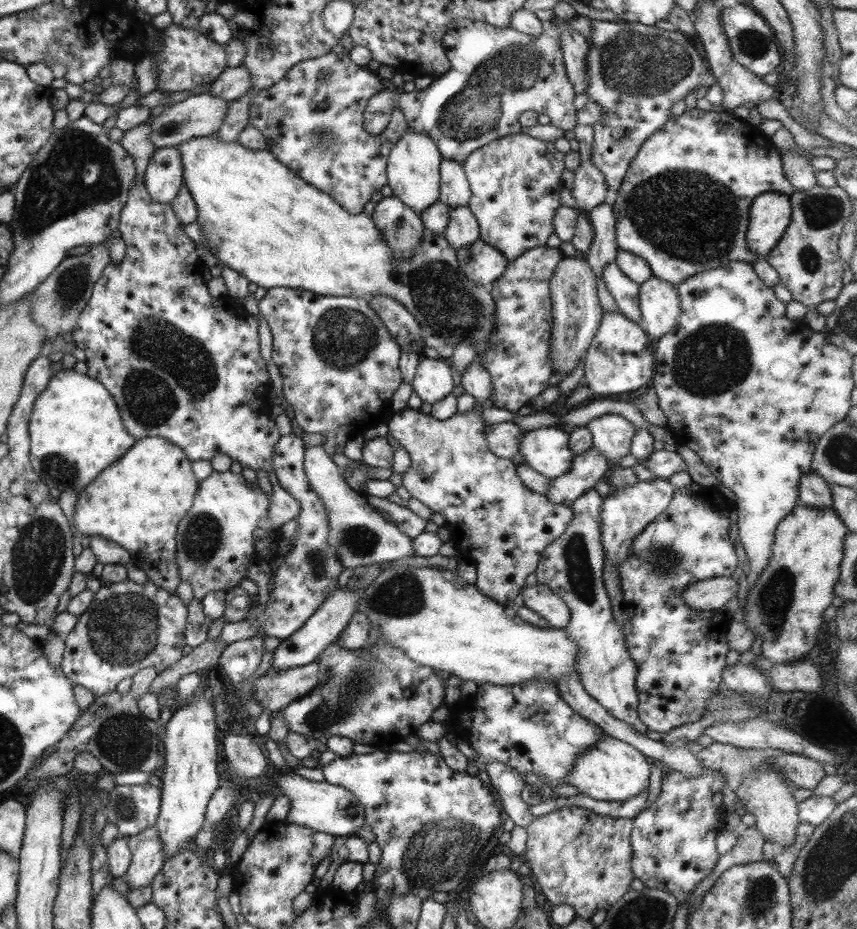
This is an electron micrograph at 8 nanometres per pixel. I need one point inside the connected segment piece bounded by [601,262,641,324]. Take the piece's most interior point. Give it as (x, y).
(624, 291)

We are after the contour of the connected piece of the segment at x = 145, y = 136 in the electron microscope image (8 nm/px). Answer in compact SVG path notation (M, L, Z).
M141 123L129 130L118 142L134 160L134 183L142 182L145 167L149 157L155 152L155 147L149 140L150 124Z

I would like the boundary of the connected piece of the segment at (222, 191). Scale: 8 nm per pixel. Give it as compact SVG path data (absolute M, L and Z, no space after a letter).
M215 135L193 137L179 143L175 147L176 150L178 150L180 158L183 184L185 184L187 193L191 195L195 203L196 223L199 225L199 230L202 234L203 246L217 258L217 264L228 266L233 272L237 272L239 276L243 276L245 280L253 282L253 284L256 284L259 288L270 289L281 287L303 289L321 296L348 296L365 300L378 294L388 296L394 301L400 302L411 313L411 316L417 321L417 324L425 334L441 338L441 340L450 344L452 348L454 348L459 341L470 340L473 342L474 349L476 350L475 361L478 362L478 354L486 349L488 345L486 340L493 330L494 302L488 288L474 284L474 282L469 282L465 278L463 271L459 268L458 262L456 261L455 251L449 246L444 236L433 234L430 231L425 232L420 243L408 256L404 256L404 258L392 258L390 248L383 242L383 239L380 237L378 230L374 227L373 221L369 215L363 212L359 214L349 214L346 210L343 210L342 207L339 206L339 203L335 202L333 198L329 198L327 194L323 194L322 191L317 191L302 178L295 176L294 171L283 166L283 163L280 163L270 153L268 148L251 150L250 148L241 146L236 140L225 142Z

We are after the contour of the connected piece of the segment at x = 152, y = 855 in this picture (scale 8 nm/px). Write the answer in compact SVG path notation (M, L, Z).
M154 827L146 828L125 839L130 852L130 863L124 881L133 890L150 886L153 876L164 861L156 830Z

